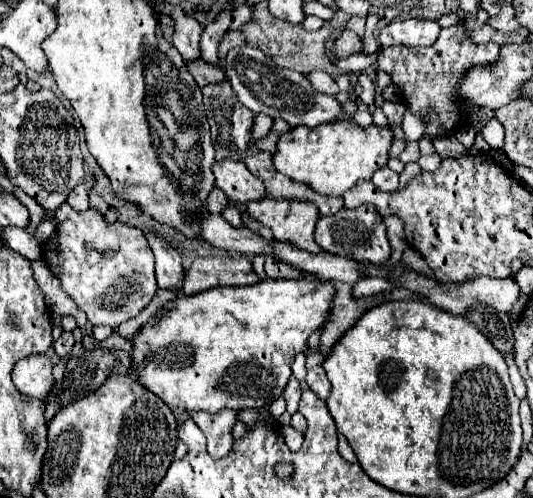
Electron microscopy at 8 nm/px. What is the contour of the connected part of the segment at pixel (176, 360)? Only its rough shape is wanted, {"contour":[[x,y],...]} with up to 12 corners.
{"contour":[[329,282],[179,294],[131,376],[171,410],[271,406]]}

